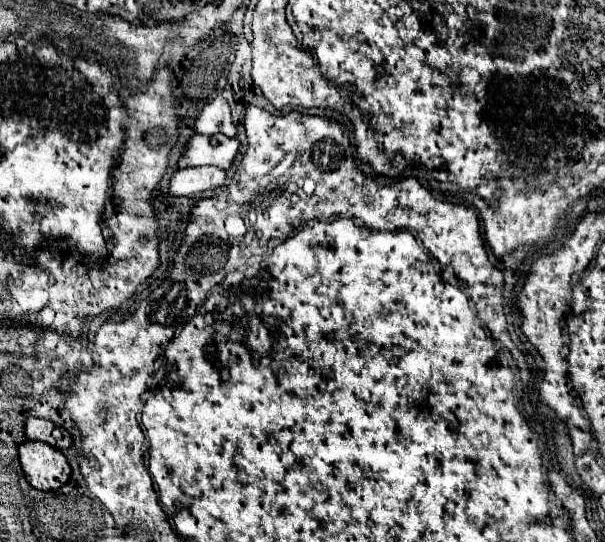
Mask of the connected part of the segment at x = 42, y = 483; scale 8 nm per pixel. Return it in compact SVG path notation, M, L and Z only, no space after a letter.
M41 441L19 443L19 461L25 479L37 489L59 489L71 475L67 457L59 449Z

